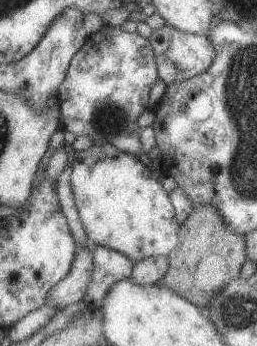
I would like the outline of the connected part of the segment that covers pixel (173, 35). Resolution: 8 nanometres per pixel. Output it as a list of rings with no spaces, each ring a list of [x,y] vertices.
[[[171,25],[154,29],[149,38],[158,67],[158,79],[166,83],[184,82],[208,70],[215,57],[215,48],[206,34],[190,34]]]

